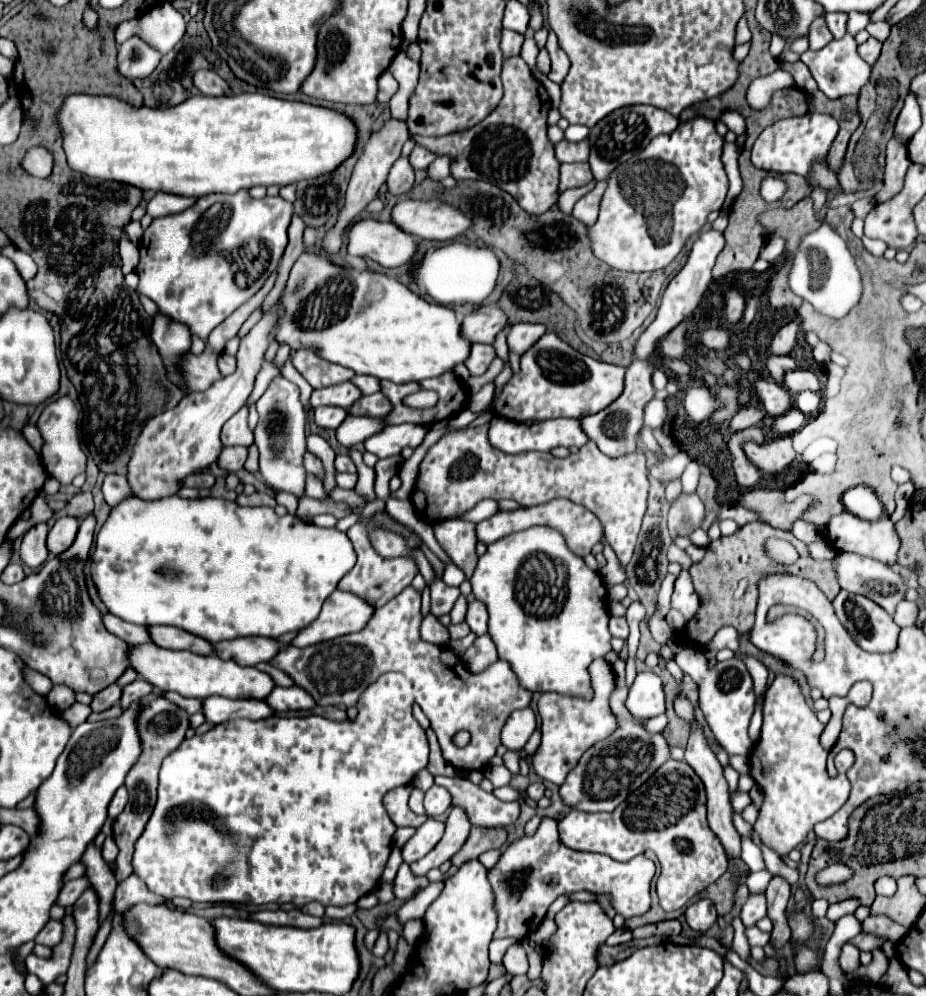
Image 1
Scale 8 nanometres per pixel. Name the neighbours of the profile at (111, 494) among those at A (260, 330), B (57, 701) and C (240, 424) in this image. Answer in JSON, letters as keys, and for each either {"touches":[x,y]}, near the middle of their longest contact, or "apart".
{"A":{"touches":[129,485]},"B":"apart","C":"apart"}

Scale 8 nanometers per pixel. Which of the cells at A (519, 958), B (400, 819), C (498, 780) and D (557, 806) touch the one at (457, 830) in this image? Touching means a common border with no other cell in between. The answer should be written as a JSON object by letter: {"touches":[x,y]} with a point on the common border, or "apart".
{"A":"apart","B":"apart","C":"apart","D":"apart"}

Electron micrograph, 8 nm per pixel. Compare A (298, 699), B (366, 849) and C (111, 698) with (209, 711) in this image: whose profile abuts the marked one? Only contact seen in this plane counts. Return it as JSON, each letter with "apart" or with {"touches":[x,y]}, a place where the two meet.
{"A":{"touches":[268,706]},"B":{"touches":[242,718]},"C":"apart"}

